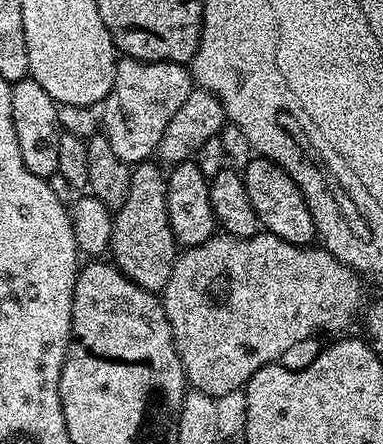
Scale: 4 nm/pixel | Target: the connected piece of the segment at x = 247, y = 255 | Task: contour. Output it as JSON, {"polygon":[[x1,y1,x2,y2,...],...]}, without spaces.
{"polygon":[[215,234,207,242,203,242,194,248,184,249,178,255,175,266,171,270,171,278,167,282,163,293,163,303,167,322,171,326,173,341,177,347,177,353,181,359,181,365,185,367,186,381,196,391,206,392,208,396,222,398,229,396,232,392,240,393,248,384,249,379,255,375,265,364,276,364,292,350,296,344,305,344,308,340,313,340,316,336,329,336,341,334,345,327,357,316,357,311,364,309,367,304,365,300,365,284,360,275,354,272,346,264,341,264,333,257,330,252,326,252,324,247,292,244,286,240,280,240,277,236,268,234,258,234,251,238,239,238,238,236,227,236,224,234]]}

